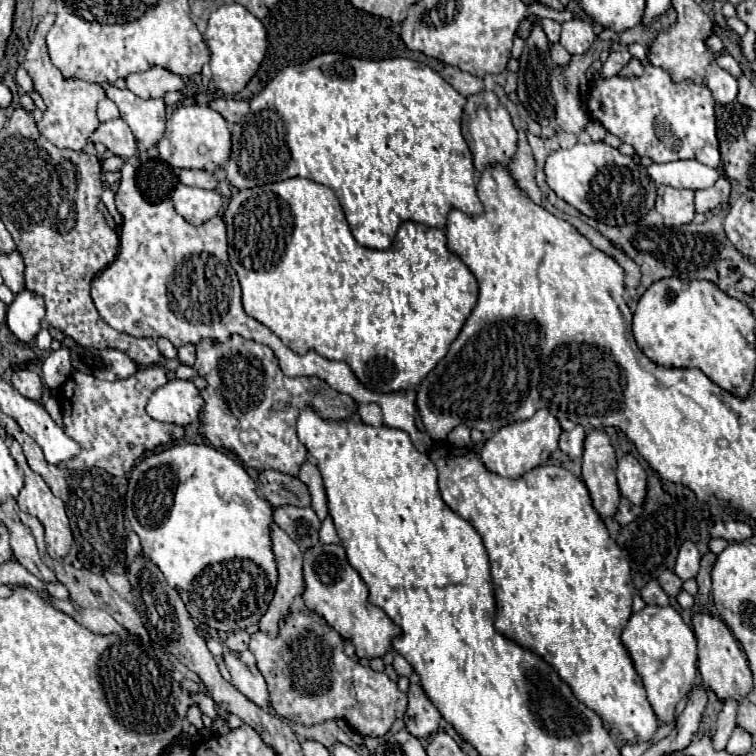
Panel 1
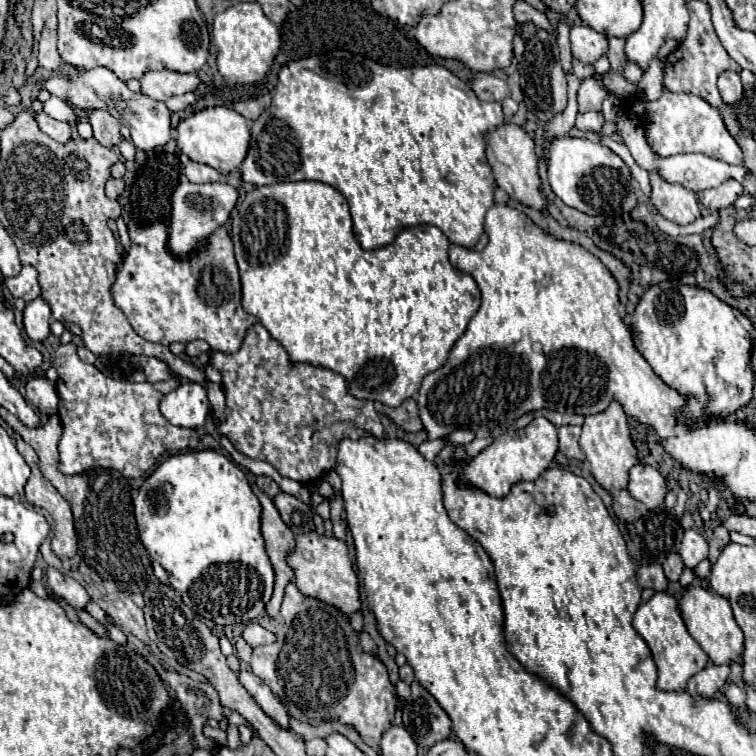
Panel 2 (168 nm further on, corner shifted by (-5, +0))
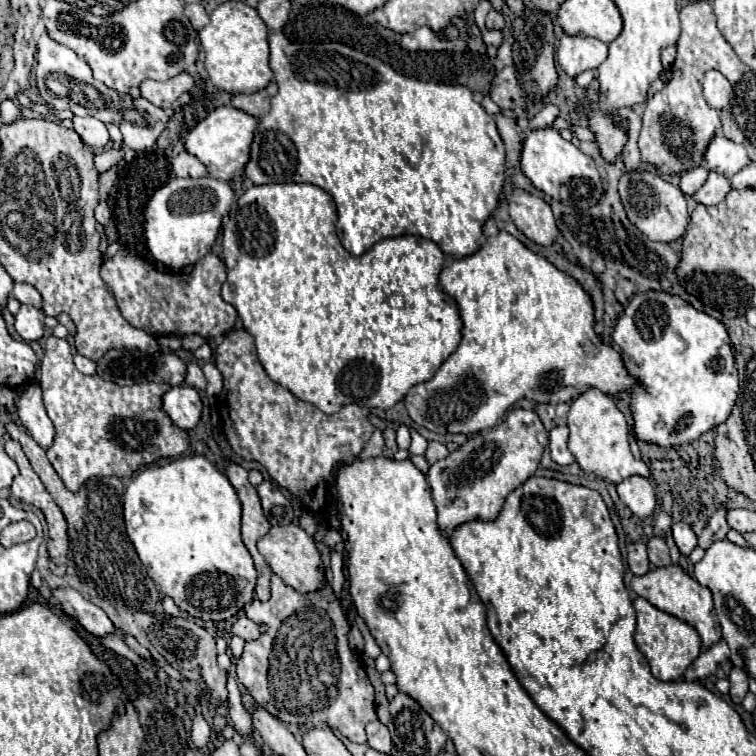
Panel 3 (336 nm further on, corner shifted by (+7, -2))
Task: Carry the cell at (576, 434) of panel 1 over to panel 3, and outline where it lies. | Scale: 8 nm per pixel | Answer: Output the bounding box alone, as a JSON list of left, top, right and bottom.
[550,427,574,465]

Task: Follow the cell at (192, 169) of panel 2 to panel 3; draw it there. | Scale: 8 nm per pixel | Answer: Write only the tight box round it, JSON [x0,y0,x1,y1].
[170,151,206,179]

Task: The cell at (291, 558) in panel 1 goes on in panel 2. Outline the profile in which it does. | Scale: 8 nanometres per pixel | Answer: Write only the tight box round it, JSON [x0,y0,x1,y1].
[252,485,294,617]

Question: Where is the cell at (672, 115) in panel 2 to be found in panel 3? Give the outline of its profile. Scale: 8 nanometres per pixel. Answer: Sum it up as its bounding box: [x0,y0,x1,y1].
[704,135,750,177]

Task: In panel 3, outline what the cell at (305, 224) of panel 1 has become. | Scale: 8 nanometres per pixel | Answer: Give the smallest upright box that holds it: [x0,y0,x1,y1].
[222,183,462,413]

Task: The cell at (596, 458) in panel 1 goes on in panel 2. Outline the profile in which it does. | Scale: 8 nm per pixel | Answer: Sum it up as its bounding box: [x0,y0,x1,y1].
[580,401,638,491]

